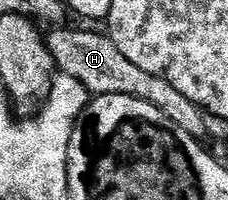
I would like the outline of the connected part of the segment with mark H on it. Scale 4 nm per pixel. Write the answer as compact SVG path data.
M62 31L59 35L49 36L48 42L55 68L61 74L76 77L76 81L80 81L80 85L84 85L93 96L134 96L137 99L148 101L150 105L161 109L164 117L172 121L172 125L184 129L184 133L188 133L194 139L203 138L202 134L206 131L208 119L202 108L196 106L182 93L177 92L168 81L137 68L124 53L120 52L120 49L117 49L109 34L96 31Z

